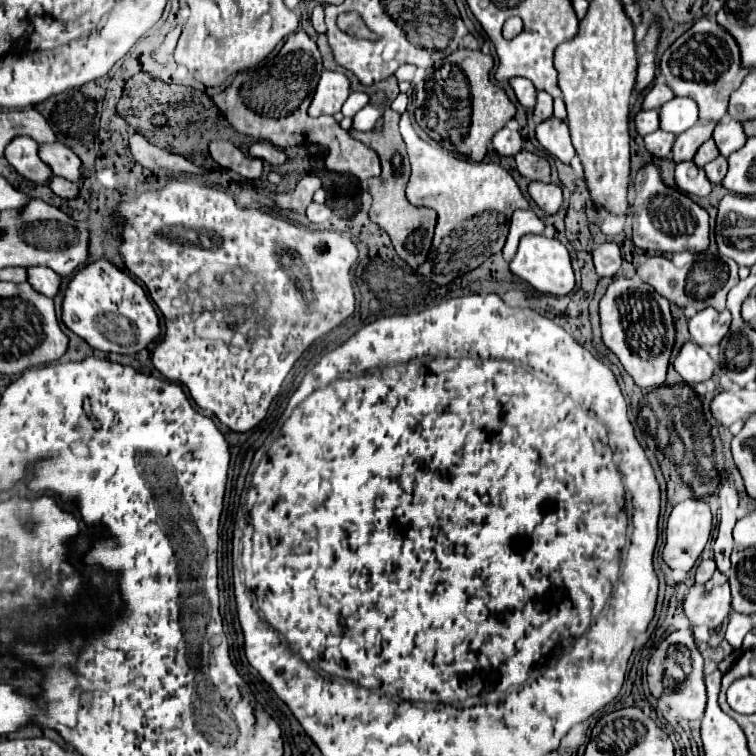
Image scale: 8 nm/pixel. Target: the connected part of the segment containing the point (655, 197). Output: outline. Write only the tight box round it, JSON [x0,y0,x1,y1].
[632,164,710,252]

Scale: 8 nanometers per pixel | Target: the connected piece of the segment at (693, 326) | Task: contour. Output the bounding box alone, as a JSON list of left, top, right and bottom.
[690,308,730,346]

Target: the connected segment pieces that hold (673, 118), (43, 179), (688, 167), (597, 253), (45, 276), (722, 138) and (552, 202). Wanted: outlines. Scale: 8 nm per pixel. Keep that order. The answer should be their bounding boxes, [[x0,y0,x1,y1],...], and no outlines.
[[658,96,698,136],[4,136,54,184],[674,162,712,196],[592,242,622,277],[28,266,60,298],[712,118,746,158],[528,182,562,214]]

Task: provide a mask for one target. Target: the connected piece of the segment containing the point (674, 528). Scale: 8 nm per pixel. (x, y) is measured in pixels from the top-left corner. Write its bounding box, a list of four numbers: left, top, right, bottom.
[662,498,712,572]

